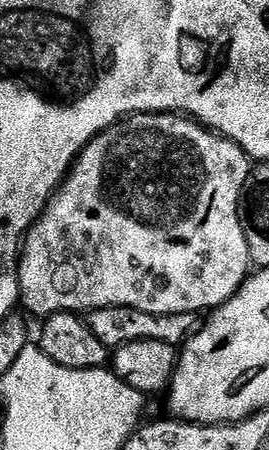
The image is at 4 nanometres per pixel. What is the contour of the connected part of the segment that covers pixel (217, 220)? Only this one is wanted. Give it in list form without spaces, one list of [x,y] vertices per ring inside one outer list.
[[[140,114],[140,115],[138,115],[138,116],[129,116],[129,117],[126,117],[126,118],[124,118],[124,119],[122,119],[122,120],[120,120],[120,121],[119,121],[119,123],[117,123],[117,124],[115,124],[115,125],[114,125],[114,126],[113,126],[113,127],[111,127],[111,128],[107,128],[107,129],[106,129],[106,130],[104,130],[104,131],[103,131],[103,132],[102,132],[102,134],[100,134],[100,136],[98,136],[98,137],[97,137],[97,138],[95,138],[95,139],[93,139],[93,140],[91,140],[91,141],[90,141],[90,143],[88,143],[88,144],[87,144],[87,145],[86,145],[86,147],[84,147],[84,148],[83,148],[83,150],[82,150],[82,152],[81,152],[81,154],[80,154],[80,155],[79,155],[79,157],[77,157],[77,158],[76,158],[76,160],[75,160],[75,164],[74,164],[74,165],[73,165],[73,167],[71,167],[71,171],[70,171],[70,172],[68,172],[68,173],[67,173],[67,176],[66,176],[66,178],[65,178],[65,179],[64,179],[64,180],[63,180],[63,184],[62,184],[62,186],[61,186],[61,187],[59,187],[59,190],[58,190],[58,192],[56,192],[56,193],[55,193],[55,195],[54,195],[54,196],[52,196],[52,197],[51,197],[51,201],[50,201],[50,202],[48,202],[48,204],[47,204],[47,209],[45,209],[45,211],[43,211],[43,212],[42,212],[42,214],[40,214],[40,216],[39,216],[39,220],[38,220],[38,222],[36,222],[36,223],[35,223],[35,224],[34,224],[34,225],[33,225],[33,227],[32,227],[32,228],[30,228],[30,229],[29,229],[29,231],[28,231],[28,232],[27,232],[27,234],[26,234],[26,236],[24,236],[24,237],[23,237],[23,242],[22,242],[22,245],[21,245],[21,255],[20,255],[20,258],[19,258],[19,280],[20,280],[20,291],[21,291],[21,304],[22,304],[22,307],[23,307],[23,308],[24,308],[24,309],[25,309],[25,308],[26,308],[26,307],[27,307],[27,308],[28,308],[28,310],[29,310],[29,311],[31,311],[31,312],[36,312],[36,314],[37,314],[37,315],[39,315],[39,318],[46,318],[46,317],[48,317],[48,316],[51,316],[51,315],[52,315],[52,314],[53,314],[53,313],[55,313],[55,312],[77,312],[77,313],[80,313],[80,314],[89,314],[89,313],[90,313],[90,312],[91,312],[91,311],[92,311],[92,309],[94,309],[94,308],[108,308],[108,307],[109,307],[109,306],[129,306],[129,307],[130,307],[130,308],[136,308],[136,309],[137,309],[137,310],[145,310],[145,311],[146,311],[146,312],[149,312],[149,313],[151,313],[151,314],[189,314],[189,313],[190,313],[190,312],[193,312],[193,313],[196,313],[196,314],[207,314],[207,313],[210,313],[210,312],[211,312],[211,311],[212,311],[212,310],[214,310],[214,309],[217,309],[217,308],[219,308],[219,307],[220,307],[220,306],[222,306],[222,304],[224,304],[224,303],[225,303],[225,302],[229,302],[229,298],[233,298],[233,297],[234,297],[234,296],[235,296],[235,295],[236,295],[236,294],[237,294],[237,292],[238,292],[238,291],[239,291],[239,290],[241,290],[241,286],[242,286],[242,285],[243,285],[243,283],[244,283],[244,282],[245,282],[245,281],[246,281],[246,280],[247,280],[247,278],[248,278],[248,276],[250,276],[250,275],[252,275],[252,272],[253,272],[253,261],[252,261],[252,258],[251,258],[251,241],[250,241],[250,239],[249,239],[249,232],[248,232],[248,229],[247,229],[247,228],[246,228],[246,227],[245,227],[245,224],[244,224],[244,228],[245,228],[245,229],[243,229],[243,224],[242,224],[242,222],[241,222],[241,221],[239,221],[239,203],[241,203],[241,202],[242,202],[242,200],[243,200],[243,203],[244,203],[244,200],[245,200],[245,189],[246,189],[246,188],[247,188],[247,187],[248,187],[248,184],[249,184],[249,181],[250,181],[250,178],[251,178],[251,169],[252,169],[252,167],[253,167],[253,164],[252,164],[252,161],[251,161],[251,160],[250,160],[250,159],[249,159],[249,157],[248,157],[248,155],[247,155],[247,153],[246,153],[246,152],[244,152],[244,150],[243,150],[243,147],[241,147],[241,146],[240,146],[240,144],[237,144],[237,143],[235,143],[235,141],[233,141],[233,140],[230,140],[230,139],[228,139],[228,138],[227,138],[227,137],[226,137],[226,136],[223,136],[223,135],[220,135],[220,134],[219,134],[219,132],[217,132],[217,131],[215,131],[215,130],[212,130],[212,129],[211,129],[211,128],[210,128],[210,127],[208,127],[208,125],[205,125],[205,124],[203,124],[203,123],[200,123],[200,122],[187,122],[187,123],[191,123],[191,124],[167,124],[167,120],[168,120],[168,117],[167,117],[167,116],[166,116],[166,115],[163,115],[163,114]]]

